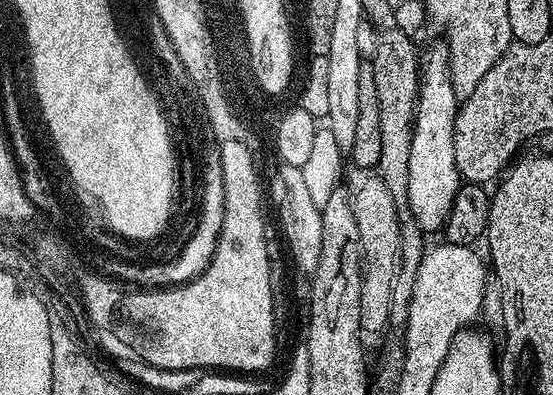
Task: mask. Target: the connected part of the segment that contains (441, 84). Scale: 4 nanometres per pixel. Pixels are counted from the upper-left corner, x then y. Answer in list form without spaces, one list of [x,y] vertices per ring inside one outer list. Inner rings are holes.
[[[437,42],[419,58],[421,80],[417,91],[417,114],[413,118],[411,161],[407,170],[407,200],[413,218],[423,232],[440,231],[447,217],[445,182],[457,184],[462,176],[455,164],[455,120],[459,109],[459,94],[453,87],[453,70],[449,67],[451,50]]]

